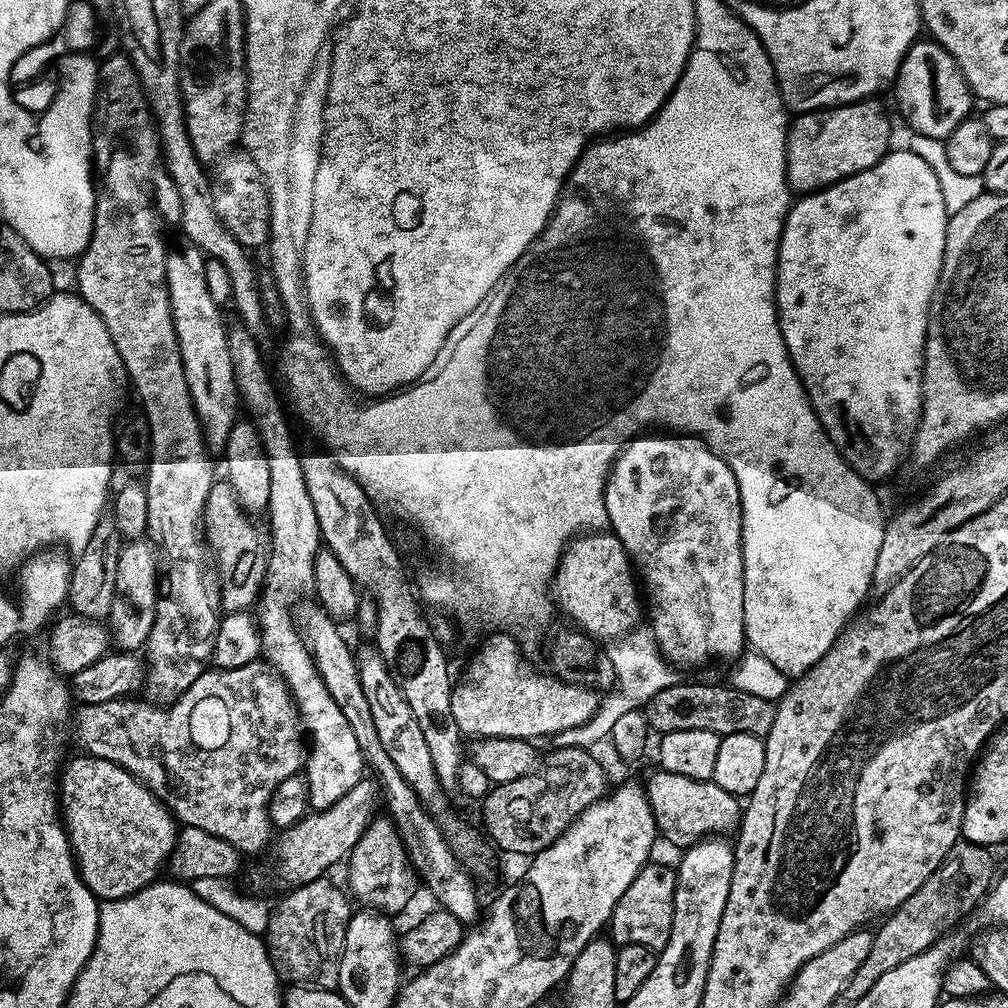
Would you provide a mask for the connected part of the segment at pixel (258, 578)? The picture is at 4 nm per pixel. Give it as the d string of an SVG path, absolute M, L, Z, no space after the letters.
M227 479L215 481L206 494L204 507L204 542L214 561L216 575L220 578L220 606L225 613L248 612L264 587L264 574L268 569L268 538L252 525L249 513L241 508Z

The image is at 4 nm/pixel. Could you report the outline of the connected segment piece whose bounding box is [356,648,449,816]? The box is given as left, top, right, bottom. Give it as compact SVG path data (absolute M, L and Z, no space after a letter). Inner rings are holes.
M369 648L369 650L359 651L356 657L362 690L364 690L364 695L369 703L384 751L394 761L402 778L410 784L428 812L434 816L441 816L440 814L448 808L449 797L441 786L437 770L434 769L434 762L431 761L426 738L423 737L422 728L414 716L414 712L407 705L406 698L402 697L398 686L394 685L394 680L390 677L385 663L382 662L375 649Z

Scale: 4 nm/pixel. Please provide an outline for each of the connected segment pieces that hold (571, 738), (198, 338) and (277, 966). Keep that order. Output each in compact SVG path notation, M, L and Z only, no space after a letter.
M637 627L628 635L611 641L607 645L606 651L613 660L616 691L609 696L601 697L599 708L591 716L590 721L552 736L550 744L553 749L594 748L598 742L611 737L616 719L619 719L621 715L628 714L630 710L641 709L660 690L674 686L678 682L677 669L664 659L659 646L656 645L656 639L652 637L652 633L647 627Z
M195 246L185 249L185 252L169 251L164 284L168 287L170 314L178 340L178 350L182 356L182 370L186 374L186 386L190 390L196 418L204 435L204 445L209 453L220 454L225 451L231 428L238 421L236 410L241 407L228 349L230 334L220 314L221 305L210 298L210 290L206 287L204 253Z
M321 878L300 887L293 887L287 893L289 896L284 896L277 902L276 908L274 904L268 917L266 943L268 957L272 959L276 975L281 981L289 985L307 984L309 988L336 988L340 956L344 953L344 932L348 929L348 919L354 911L353 905L348 905L349 897L345 889L341 888L335 888L328 878Z

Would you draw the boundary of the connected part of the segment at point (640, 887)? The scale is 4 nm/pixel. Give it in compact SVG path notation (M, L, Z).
M649 862L630 882L626 894L618 902L610 921L610 936L617 945L637 944L653 950L666 946L670 938L670 926L674 922L674 890L676 873L664 864Z

